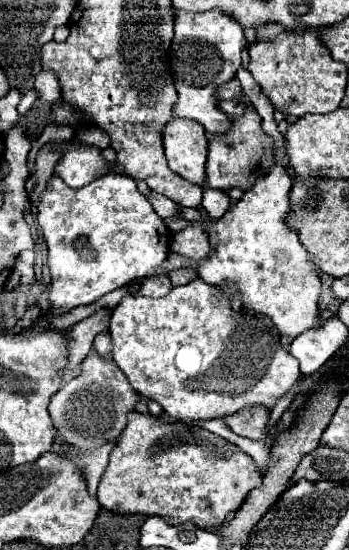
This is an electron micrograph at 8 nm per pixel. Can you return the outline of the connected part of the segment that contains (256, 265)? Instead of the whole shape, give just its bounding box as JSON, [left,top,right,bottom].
[196,67,322,339]

